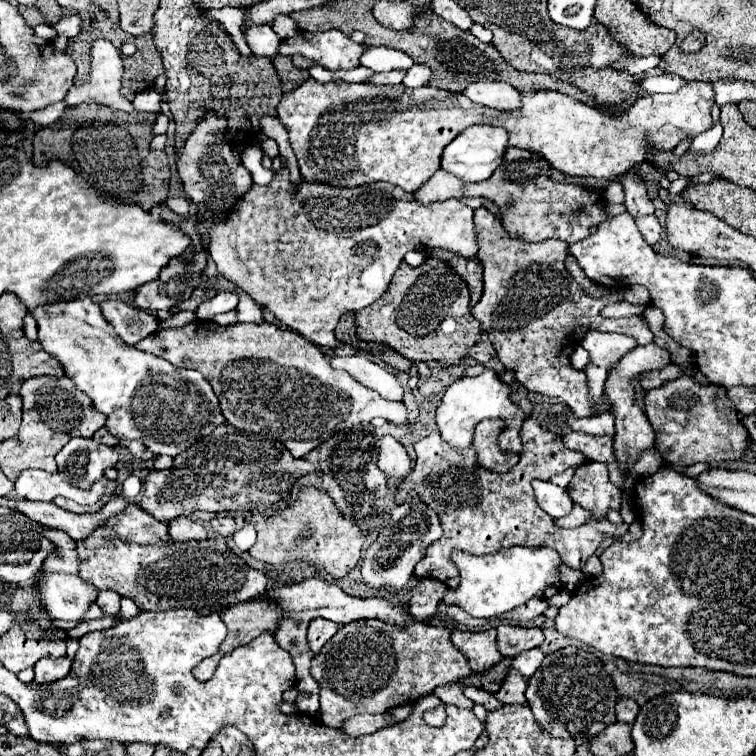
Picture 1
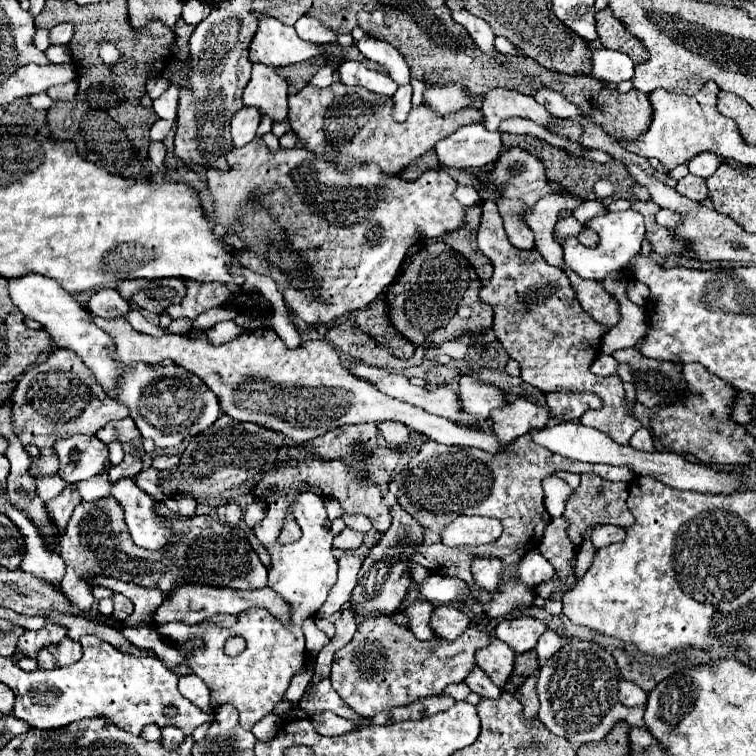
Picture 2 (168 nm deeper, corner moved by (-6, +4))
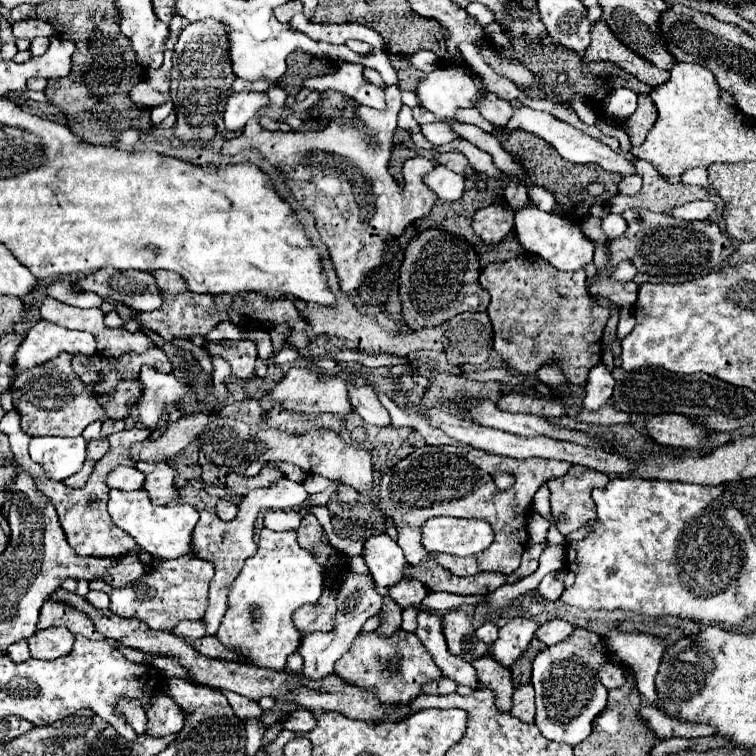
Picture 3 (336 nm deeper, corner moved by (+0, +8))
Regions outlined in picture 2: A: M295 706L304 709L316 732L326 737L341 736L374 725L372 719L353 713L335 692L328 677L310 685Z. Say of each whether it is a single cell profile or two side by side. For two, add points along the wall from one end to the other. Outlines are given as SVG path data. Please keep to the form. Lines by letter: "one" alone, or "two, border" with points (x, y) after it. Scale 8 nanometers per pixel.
A: two, border (310, 717), (314, 713), (330, 710), (347, 718), (360, 718)

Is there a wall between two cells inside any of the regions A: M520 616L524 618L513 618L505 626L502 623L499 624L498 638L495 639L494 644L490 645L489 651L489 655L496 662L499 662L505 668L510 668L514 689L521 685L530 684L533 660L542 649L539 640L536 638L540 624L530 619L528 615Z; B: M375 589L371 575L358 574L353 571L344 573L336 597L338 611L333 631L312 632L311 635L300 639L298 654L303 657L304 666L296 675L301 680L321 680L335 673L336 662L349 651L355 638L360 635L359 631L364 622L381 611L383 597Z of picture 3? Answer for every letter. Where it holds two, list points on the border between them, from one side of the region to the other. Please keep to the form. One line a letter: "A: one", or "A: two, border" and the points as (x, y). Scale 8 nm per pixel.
A: two, border (535, 637), (528, 643), (522, 654), (510, 667)
B: one

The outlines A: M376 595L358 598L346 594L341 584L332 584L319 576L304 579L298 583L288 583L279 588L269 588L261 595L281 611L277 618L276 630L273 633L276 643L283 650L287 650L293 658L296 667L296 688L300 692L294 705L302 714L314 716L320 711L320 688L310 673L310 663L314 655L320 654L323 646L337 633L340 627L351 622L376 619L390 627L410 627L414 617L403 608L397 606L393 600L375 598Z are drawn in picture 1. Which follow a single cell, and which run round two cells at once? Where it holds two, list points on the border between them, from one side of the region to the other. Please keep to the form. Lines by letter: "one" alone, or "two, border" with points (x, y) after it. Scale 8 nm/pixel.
A: two, border (340, 626), (324, 617), (315, 617), (308, 624), (305, 636), (308, 648), (314, 654)

